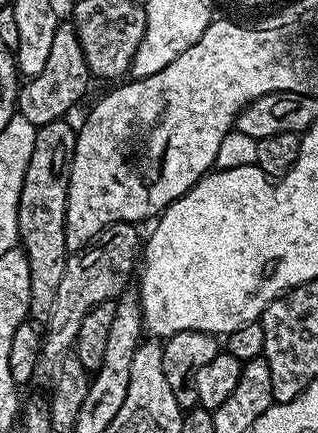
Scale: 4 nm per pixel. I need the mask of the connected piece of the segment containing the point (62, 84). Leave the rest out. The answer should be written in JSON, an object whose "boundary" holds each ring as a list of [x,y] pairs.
{"boundary":[[[61,22],[57,26],[57,34],[53,34],[53,47],[49,49],[49,59],[45,61],[41,74],[30,77],[20,87],[18,115],[24,116],[36,126],[64,119],[68,115],[67,111],[86,94],[87,80],[89,81],[89,73],[77,30],[74,24]]]}

